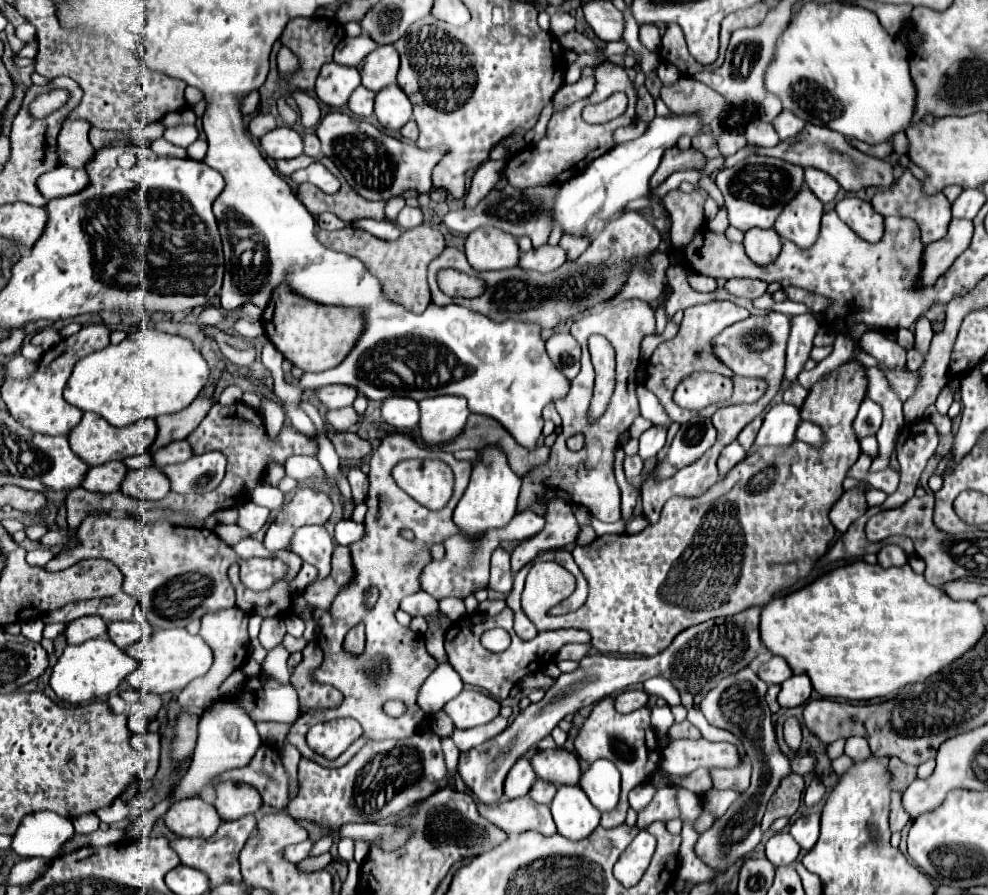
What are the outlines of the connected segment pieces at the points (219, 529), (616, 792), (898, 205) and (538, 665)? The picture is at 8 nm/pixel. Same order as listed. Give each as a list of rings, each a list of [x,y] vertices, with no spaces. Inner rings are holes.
[[[216,525],[216,527],[214,527],[214,533],[216,533],[224,543],[228,543],[228,545],[234,545],[234,543],[238,543],[240,539],[248,537],[248,533],[246,533],[244,529],[240,529],[238,525]]]
[[[598,759],[596,763],[590,765],[586,773],[580,777],[580,785],[584,793],[588,795],[590,803],[602,811],[608,813],[618,805],[620,797],[620,775],[614,763],[608,759]]]
[[[904,169],[904,173],[894,181],[892,187],[888,189],[882,189],[878,191],[874,197],[872,197],[872,207],[874,211],[878,211],[880,215],[900,215],[900,217],[910,217],[918,223],[920,231],[922,231],[922,241],[928,245],[932,241],[938,241],[946,235],[948,231],[948,225],[950,225],[950,219],[952,219],[952,205],[950,201],[942,195],[942,193],[936,193],[936,195],[922,195],[920,191],[920,181],[908,171]]]
[[[508,607],[496,617],[486,617],[482,613],[464,615],[462,619],[458,619],[450,625],[450,629],[446,631],[446,639],[444,639],[444,647],[446,647],[446,655],[450,659],[450,665],[460,673],[462,681],[468,685],[486,689],[494,699],[506,699],[510,693],[510,687],[514,687],[526,673],[542,671],[564,643],[588,643],[590,641],[590,635],[580,629],[542,631],[534,639],[522,641],[512,629],[512,619],[514,619],[514,611],[510,611]],[[492,627],[502,627],[512,637],[512,645],[502,653],[490,653],[488,649],[484,649],[480,645],[480,635]]]

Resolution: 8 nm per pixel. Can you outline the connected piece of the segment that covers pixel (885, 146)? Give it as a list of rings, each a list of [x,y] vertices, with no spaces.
[[[850,139],[850,143],[852,143],[856,149],[860,149],[862,153],[874,155],[874,157],[878,157],[878,159],[884,159],[884,157],[888,157],[888,155],[894,151],[892,141],[884,141],[884,143],[878,143],[878,145],[868,145],[868,143],[862,143],[862,141],[858,141],[858,139]]]

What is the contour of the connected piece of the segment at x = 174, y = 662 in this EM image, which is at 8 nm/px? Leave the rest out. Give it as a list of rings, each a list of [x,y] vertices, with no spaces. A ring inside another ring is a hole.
[[[156,629],[150,639],[126,647],[126,653],[138,661],[136,671],[132,671],[126,681],[142,693],[178,693],[190,681],[206,675],[206,671],[212,667],[212,649],[202,637],[190,635],[186,629]]]

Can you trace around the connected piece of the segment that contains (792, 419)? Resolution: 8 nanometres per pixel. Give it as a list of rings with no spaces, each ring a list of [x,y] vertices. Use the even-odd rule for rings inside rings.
[[[784,402],[770,407],[754,447],[790,447],[796,439],[800,409]]]

